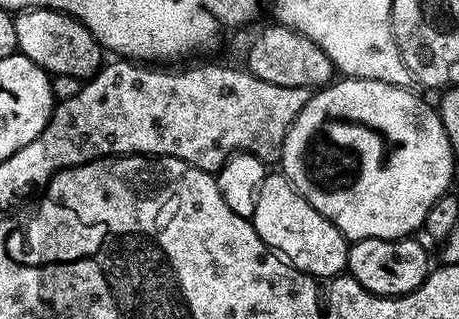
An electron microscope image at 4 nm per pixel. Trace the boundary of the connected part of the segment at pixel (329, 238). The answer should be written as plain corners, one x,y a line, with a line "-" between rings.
265,175
250,219
254,230
258,230
258,238
262,238
268,248
307,276
331,278
341,275
347,269
350,242
340,233
338,226
334,226
334,222
318,214
318,210
314,210
314,206
302,198
300,191
288,181
287,176

